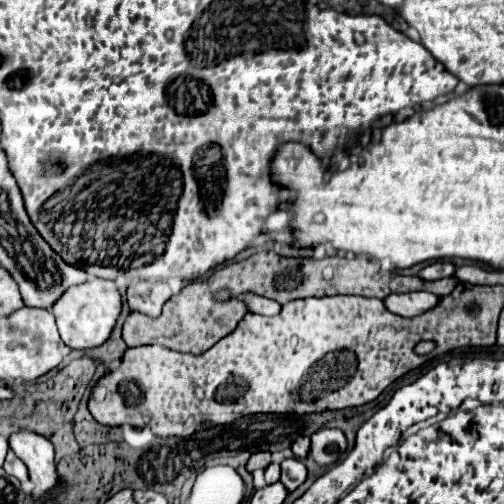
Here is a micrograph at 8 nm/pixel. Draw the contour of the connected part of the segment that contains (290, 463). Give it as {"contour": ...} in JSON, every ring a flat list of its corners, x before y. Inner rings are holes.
{"contour":[[289,458,281,462,281,482,287,490,295,490,307,478,307,468,299,458]]}

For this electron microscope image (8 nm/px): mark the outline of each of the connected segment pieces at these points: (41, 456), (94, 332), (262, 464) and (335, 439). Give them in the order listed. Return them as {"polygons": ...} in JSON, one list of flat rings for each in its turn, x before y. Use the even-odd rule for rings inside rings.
{"polygons":[[[19,430,9,436,9,446,29,468,29,478,35,484,33,498,39,498,57,486,59,476,53,462,51,440,31,430]],[[89,278,83,284,67,288,63,292,63,296,49,310,57,320,61,340,69,348,77,348,77,350,93,348,93,346,101,346,109,338,109,334,115,326,115,320,121,312,121,296,119,296,113,280]],[[255,452,247,462,247,470,253,472,255,468,267,468,269,464,271,464,271,452]],[[323,428,311,436,311,452,309,454,319,466,329,466,329,464,339,462,345,448,347,448,347,440,341,430]]]}

